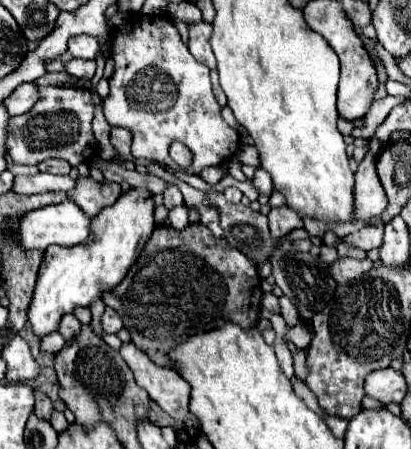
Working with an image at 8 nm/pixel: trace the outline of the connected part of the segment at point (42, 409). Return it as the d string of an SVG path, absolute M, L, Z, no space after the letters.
M36 391L36 405L34 405L34 413L40 417L40 419L46 419L50 421L52 419L52 413L54 413L54 405L50 401L48 395Z

